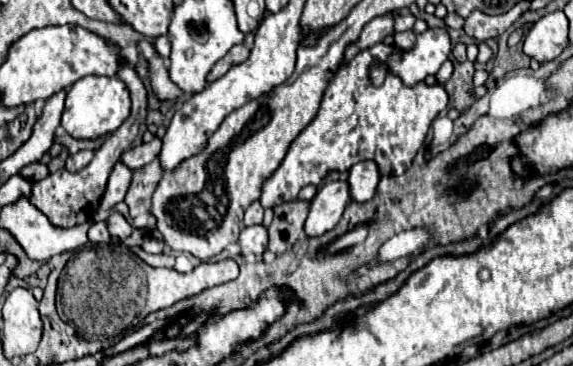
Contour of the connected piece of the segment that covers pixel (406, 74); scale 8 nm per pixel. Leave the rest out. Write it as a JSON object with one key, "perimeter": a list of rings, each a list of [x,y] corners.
{"perimeter":[[[427,29],[425,33],[417,35],[415,47],[411,51],[405,51],[401,57],[393,55],[387,65],[371,69],[371,81],[375,85],[381,85],[385,79],[385,73],[391,71],[403,79],[405,85],[415,85],[417,81],[423,81],[427,75],[435,75],[443,61],[451,53],[451,39],[445,29]]]}

